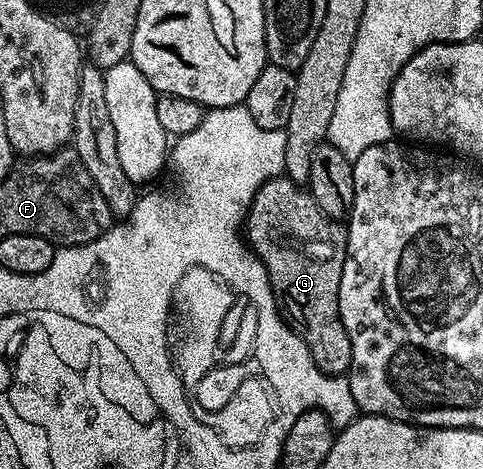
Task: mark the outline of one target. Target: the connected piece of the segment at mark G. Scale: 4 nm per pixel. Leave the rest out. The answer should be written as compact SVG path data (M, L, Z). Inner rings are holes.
M280 176L269 179L251 201L245 241L263 261L282 313L296 327L304 326L299 328L317 368L332 376L346 375L351 368L351 345L339 311L341 268L347 255L346 225L317 208L313 196L300 183Z

